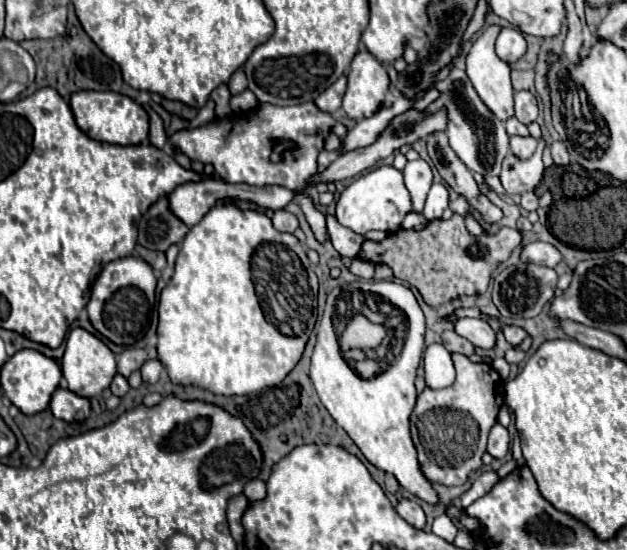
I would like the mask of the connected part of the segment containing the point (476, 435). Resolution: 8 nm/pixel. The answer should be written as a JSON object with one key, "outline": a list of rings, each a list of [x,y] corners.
{"outline":[[[453,353],[453,363],[457,369],[455,383],[445,389],[425,387],[425,391],[417,397],[417,403],[413,409],[411,437],[417,449],[421,473],[431,483],[441,483],[441,485],[463,485],[467,477],[481,467],[481,455],[485,453],[487,433],[497,421],[497,413],[499,413],[497,409],[503,405],[503,379],[491,365],[473,363],[461,353]]]}

